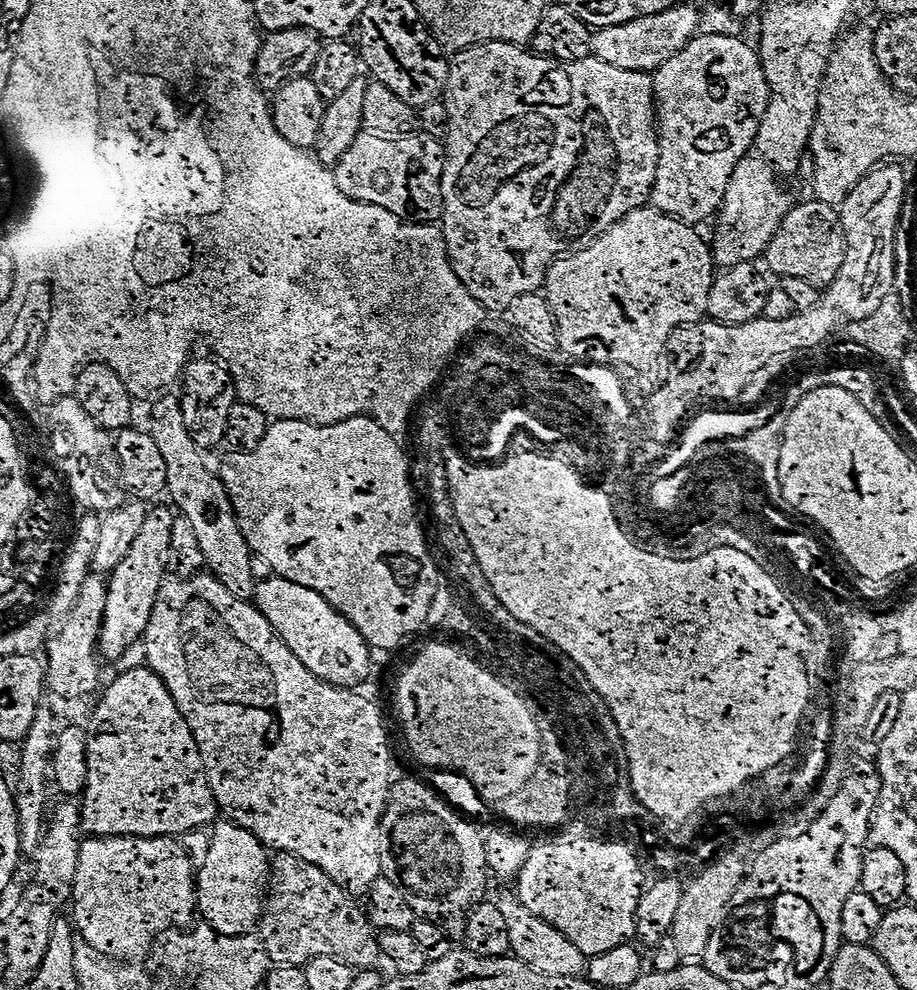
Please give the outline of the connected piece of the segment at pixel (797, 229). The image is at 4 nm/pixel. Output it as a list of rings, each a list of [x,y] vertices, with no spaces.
[[[827,199],[812,200],[809,204],[797,203],[796,207],[786,214],[778,234],[768,244],[766,259],[768,265],[781,278],[831,282],[839,276],[848,262],[850,241],[844,231],[842,216]]]

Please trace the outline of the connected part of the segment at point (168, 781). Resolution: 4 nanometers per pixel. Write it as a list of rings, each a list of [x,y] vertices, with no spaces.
[[[145,666],[138,670],[119,673],[117,680],[103,689],[104,697],[92,716],[92,728],[88,737],[88,781],[82,793],[82,828],[85,833],[97,836],[171,836],[183,837],[183,832],[192,832],[203,824],[211,822],[218,816],[217,804],[211,792],[210,782],[207,781],[206,770],[203,766],[202,754],[198,742],[192,733],[192,727],[184,716],[181,705],[172,697],[172,691],[164,684],[164,680],[151,668]]]

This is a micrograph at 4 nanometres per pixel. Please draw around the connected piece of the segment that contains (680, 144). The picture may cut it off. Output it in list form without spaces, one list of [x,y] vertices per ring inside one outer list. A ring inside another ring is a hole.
[[[707,34],[697,35],[696,39],[691,40],[686,46],[686,50],[682,50],[678,54],[674,54],[674,58],[670,58],[670,62],[666,62],[655,73],[656,82],[656,98],[659,101],[658,112],[661,117],[668,116],[668,120],[672,123],[672,128],[676,131],[676,156],[680,159],[680,181],[676,184],[676,189],[672,192],[672,197],[666,205],[667,211],[677,218],[692,218],[688,216],[697,216],[698,219],[704,220],[707,216],[715,217],[719,213],[720,208],[724,204],[724,199],[728,193],[728,187],[732,181],[736,167],[742,162],[742,158],[756,140],[756,135],[760,130],[760,123],[764,121],[764,115],[768,112],[768,102],[770,99],[770,89],[766,78],[764,77],[764,69],[760,67],[760,53],[755,47],[752,48],[744,40],[739,40],[736,36],[728,36],[729,34],[721,34],[719,36],[709,36]]]

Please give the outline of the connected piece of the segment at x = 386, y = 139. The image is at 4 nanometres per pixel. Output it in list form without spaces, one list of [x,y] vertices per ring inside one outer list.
[[[365,130],[358,134],[347,156],[341,156],[335,165],[336,181],[341,190],[352,200],[363,204],[382,206],[409,222],[432,222],[441,215],[446,171],[446,148],[432,136],[420,136],[419,131],[410,134],[387,136],[379,130]]]

